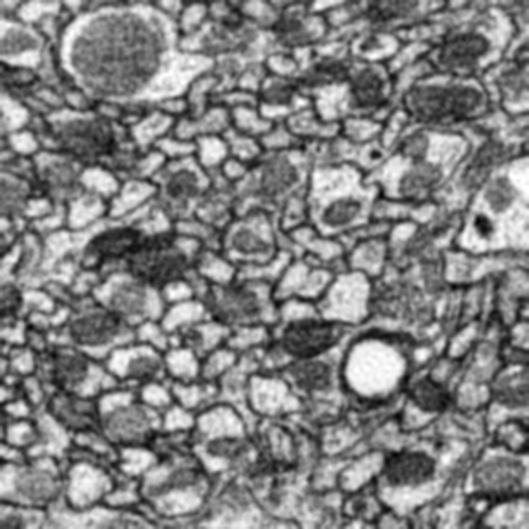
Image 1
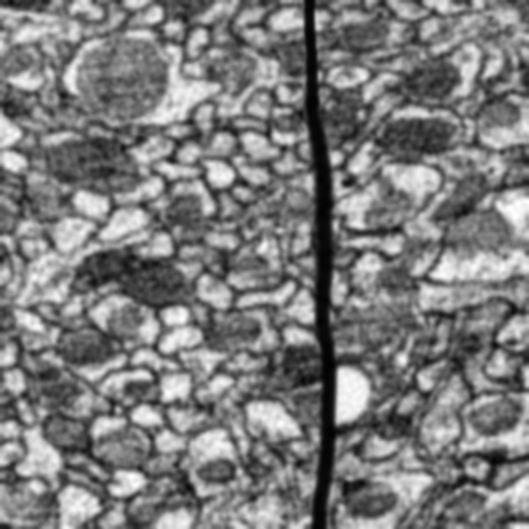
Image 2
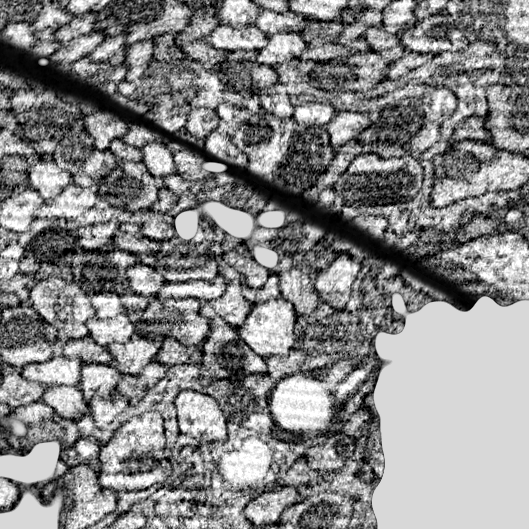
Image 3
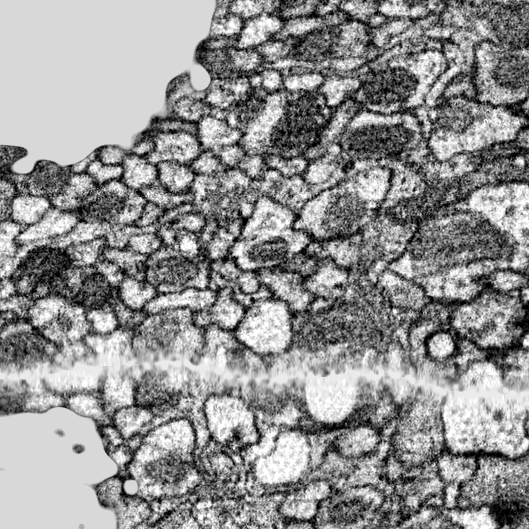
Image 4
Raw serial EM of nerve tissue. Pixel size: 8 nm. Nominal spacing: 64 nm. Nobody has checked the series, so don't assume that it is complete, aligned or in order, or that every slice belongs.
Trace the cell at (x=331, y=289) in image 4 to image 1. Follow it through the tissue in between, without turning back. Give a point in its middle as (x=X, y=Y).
(x=404, y=232)

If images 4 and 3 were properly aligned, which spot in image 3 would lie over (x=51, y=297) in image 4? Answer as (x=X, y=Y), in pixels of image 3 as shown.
(x=52, y=280)

